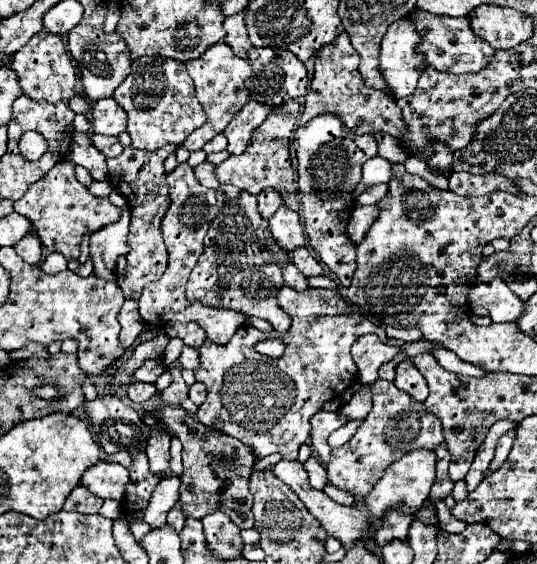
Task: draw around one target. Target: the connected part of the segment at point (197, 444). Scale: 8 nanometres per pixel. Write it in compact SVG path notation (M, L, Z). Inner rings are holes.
M165 406L159 412L153 412L155 418L159 418L161 424L165 424L173 436L177 436L183 444L183 466L185 466L185 478L181 478L181 504L183 504L183 514L187 518L197 518L201 520L203 516L221 510L231 516L231 520L239 528L253 528L255 520L251 514L253 506L253 496L247 488L249 484L249 468L253 466L255 458L253 452L241 444L239 440L225 436L225 432L215 432L197 422L195 416L187 414L181 408ZM213 454L225 454L235 468L227 468L217 462L217 456Z

